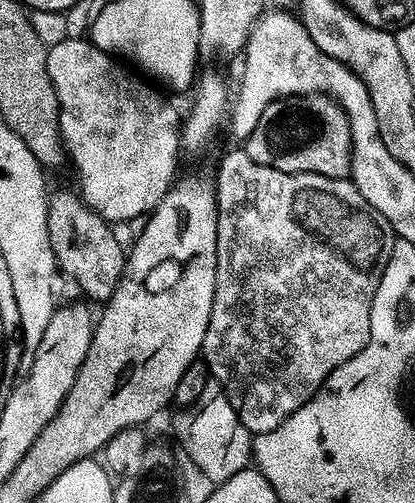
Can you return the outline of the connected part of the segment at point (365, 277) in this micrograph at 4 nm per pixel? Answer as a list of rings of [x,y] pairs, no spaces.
[[[246,149],[231,151],[219,163],[219,172],[213,175],[215,184],[215,201],[219,205],[217,213],[217,281],[213,293],[213,309],[209,313],[209,325],[205,329],[201,359],[210,371],[210,378],[219,382],[218,390],[233,405],[241,425],[245,429],[260,435],[269,433],[269,429],[277,429],[281,421],[285,421],[301,405],[305,405],[323,387],[323,383],[337,369],[337,365],[345,365],[349,357],[361,353],[369,341],[369,317],[373,297],[377,293],[377,285],[385,273],[391,260],[391,254],[397,242],[391,223],[361,197],[350,178],[330,179],[317,173],[285,173],[281,169],[273,169],[269,165],[257,165],[253,157],[249,157]]]

